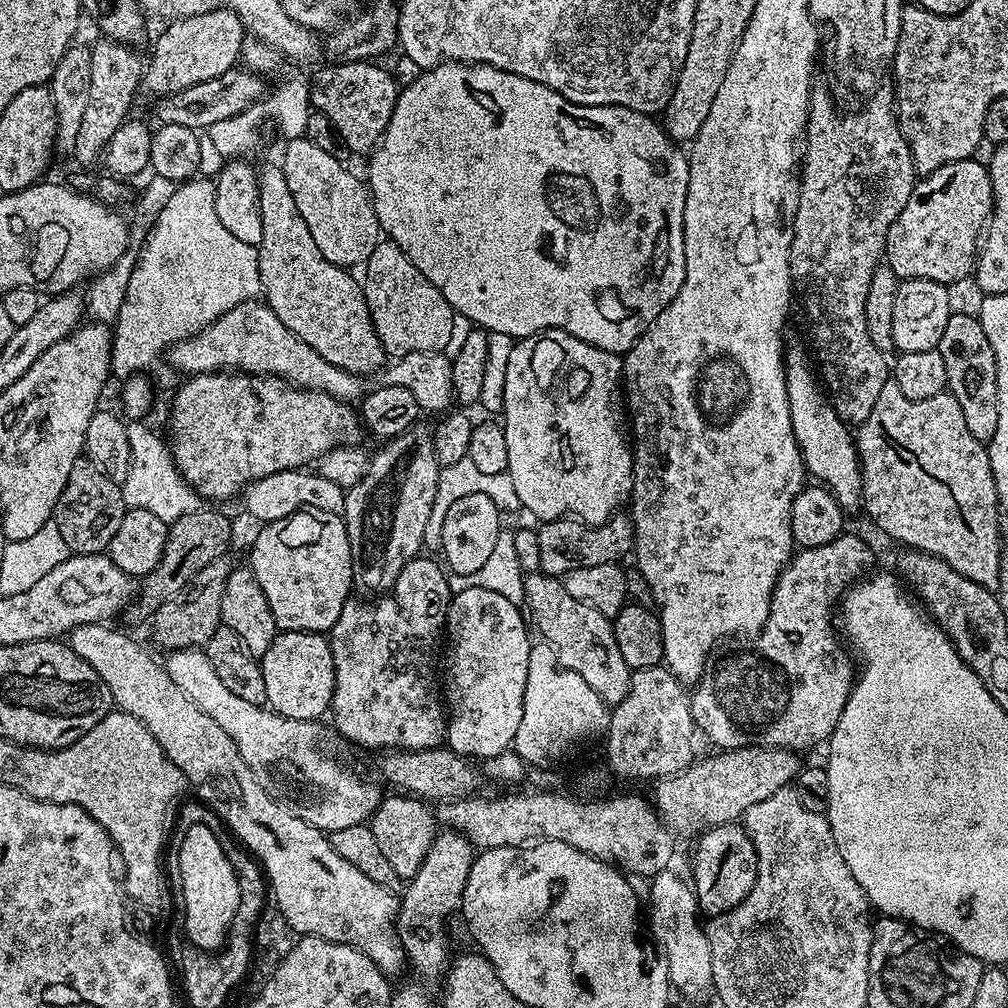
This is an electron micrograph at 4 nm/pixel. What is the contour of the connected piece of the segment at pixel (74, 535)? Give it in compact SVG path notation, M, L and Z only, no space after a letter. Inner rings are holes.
M81 458L77 460L74 470L70 470L66 486L62 486L62 494L56 503L54 523L66 541L69 553L94 556L107 549L125 511L121 485L115 484L98 466Z

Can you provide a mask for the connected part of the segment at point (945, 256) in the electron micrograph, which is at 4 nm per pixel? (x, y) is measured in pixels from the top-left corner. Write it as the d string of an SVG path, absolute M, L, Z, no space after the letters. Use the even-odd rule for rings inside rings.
M974 158L955 160L938 170L921 175L910 194L910 202L902 206L902 214L890 226L886 263L901 281L932 279L934 282L954 286L959 280L973 275L982 233L992 214L992 183L987 164L979 164Z

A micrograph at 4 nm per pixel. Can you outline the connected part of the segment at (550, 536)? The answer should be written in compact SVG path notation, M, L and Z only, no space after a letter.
M615 514L604 524L586 524L577 518L545 520L537 531L540 571L548 576L563 578L575 568L614 564L623 561L623 556L633 551L632 522L627 515Z

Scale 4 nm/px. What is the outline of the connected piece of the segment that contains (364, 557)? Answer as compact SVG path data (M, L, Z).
M417 422L385 444L385 448L371 453L368 473L344 494L342 515L350 538L352 583L357 593L387 593L405 566L421 555L426 522L430 522L430 510L434 510L434 496L438 494L442 465L436 457L431 427Z

